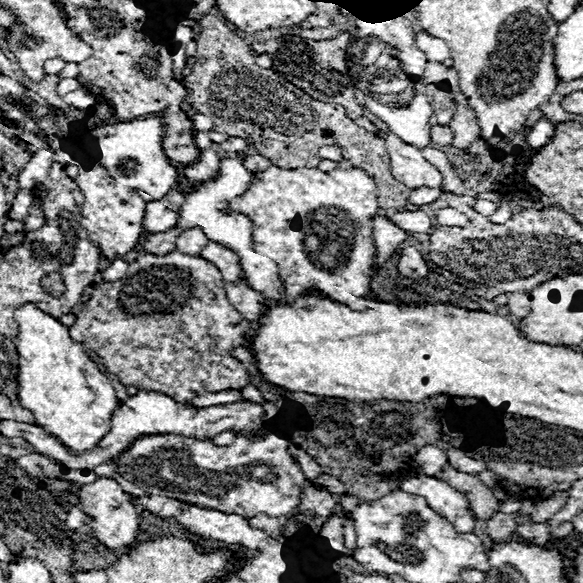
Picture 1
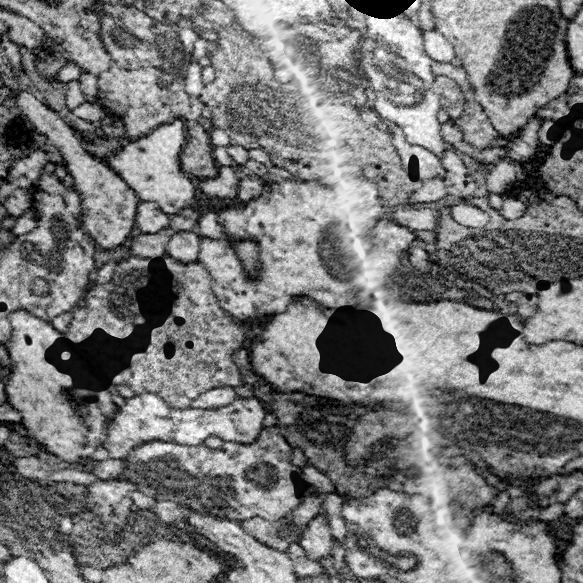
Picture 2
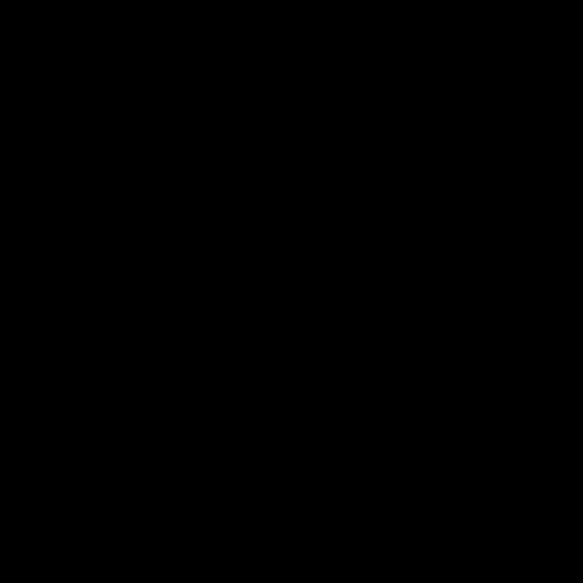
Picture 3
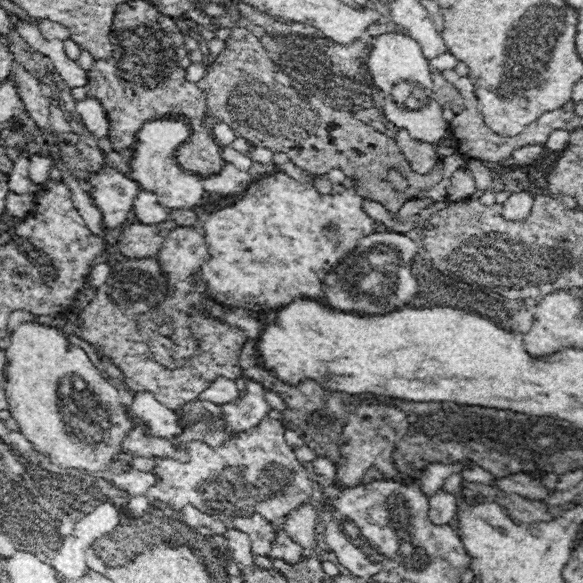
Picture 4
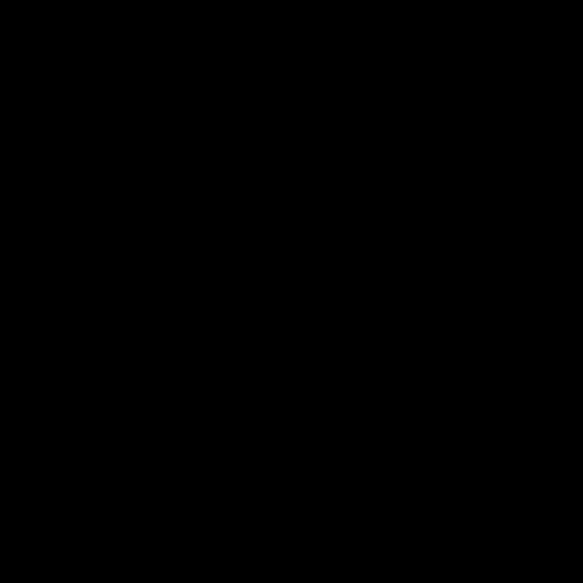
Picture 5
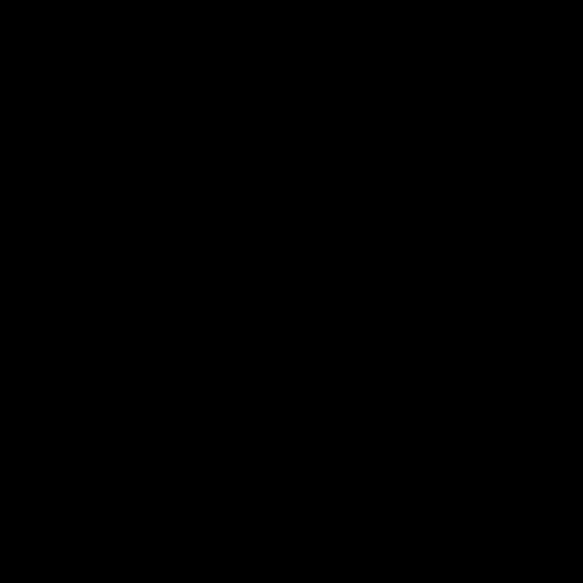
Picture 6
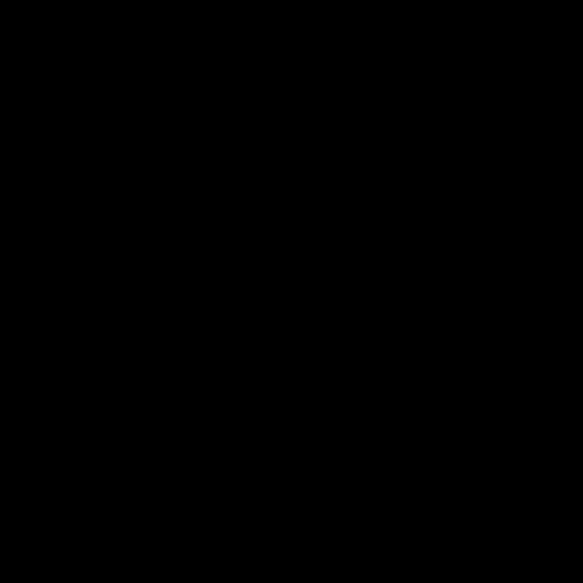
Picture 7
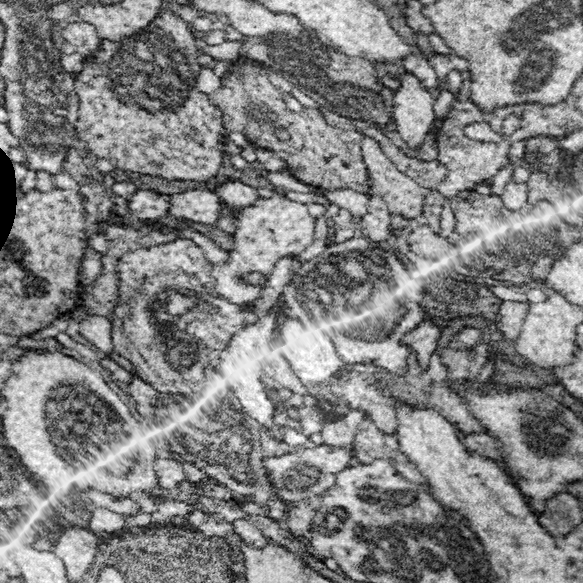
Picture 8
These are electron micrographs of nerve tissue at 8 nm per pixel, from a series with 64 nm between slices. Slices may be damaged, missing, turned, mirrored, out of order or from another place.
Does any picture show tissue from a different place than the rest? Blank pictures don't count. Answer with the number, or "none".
none

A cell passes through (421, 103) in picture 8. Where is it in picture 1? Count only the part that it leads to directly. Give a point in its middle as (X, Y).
(407, 163)

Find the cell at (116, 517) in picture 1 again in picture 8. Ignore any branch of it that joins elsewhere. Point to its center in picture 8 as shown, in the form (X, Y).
(170, 474)

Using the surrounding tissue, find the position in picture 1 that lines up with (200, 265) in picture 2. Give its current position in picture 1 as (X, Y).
(208, 264)

